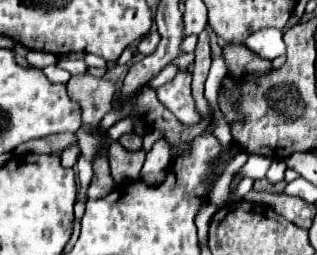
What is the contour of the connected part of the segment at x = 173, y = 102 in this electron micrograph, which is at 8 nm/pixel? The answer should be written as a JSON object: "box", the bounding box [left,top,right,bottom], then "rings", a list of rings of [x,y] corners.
{"box":[156,71,202,127],"rings":[[[188,71],[178,73],[172,81],[158,87],[156,97],[166,109],[170,109],[176,115],[176,119],[182,125],[192,127],[198,121],[202,121],[202,115],[196,111],[194,99],[190,95],[190,73]]]}

